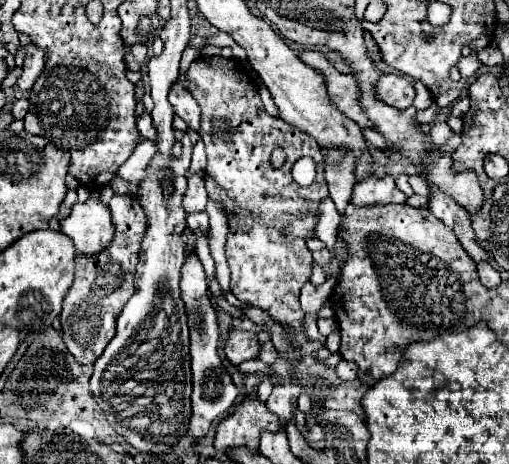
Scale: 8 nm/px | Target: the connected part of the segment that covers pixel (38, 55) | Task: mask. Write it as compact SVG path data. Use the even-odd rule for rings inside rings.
M33 43L25 45L23 49L25 49L25 61L23 61L23 67L21 67L23 73L21 73L21 77L17 79L17 87L19 87L21 91L27 91L27 89L33 87L33 83L35 83L37 77L39 77L39 73L43 71L45 53L43 53L43 49L39 49L39 47L33 45Z

